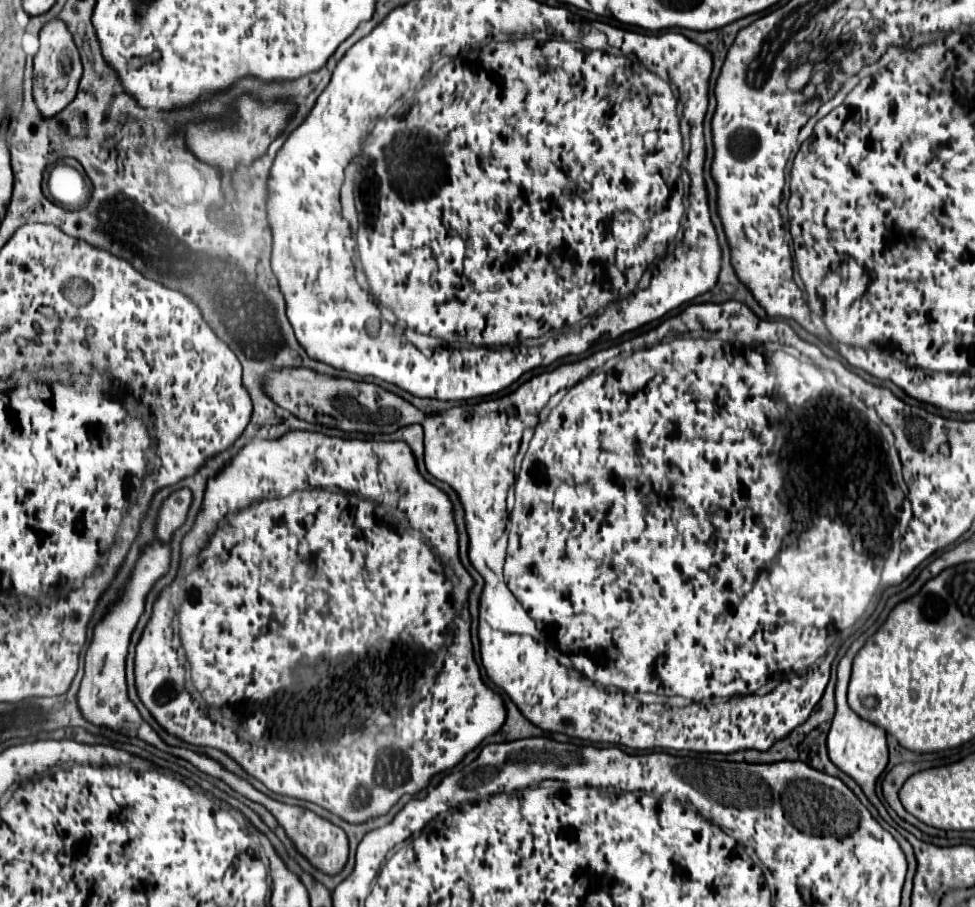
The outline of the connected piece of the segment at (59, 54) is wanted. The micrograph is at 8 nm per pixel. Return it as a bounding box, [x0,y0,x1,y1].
[34,19,80,119]

